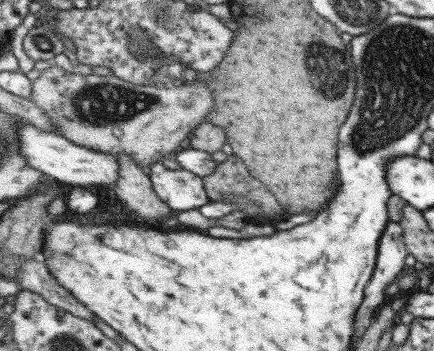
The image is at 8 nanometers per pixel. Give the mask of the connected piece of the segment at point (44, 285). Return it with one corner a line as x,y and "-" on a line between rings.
27,258
17,272
23,289
41,294
51,305
64,309
81,319
95,321
96,313
60,284
48,268
45,259

